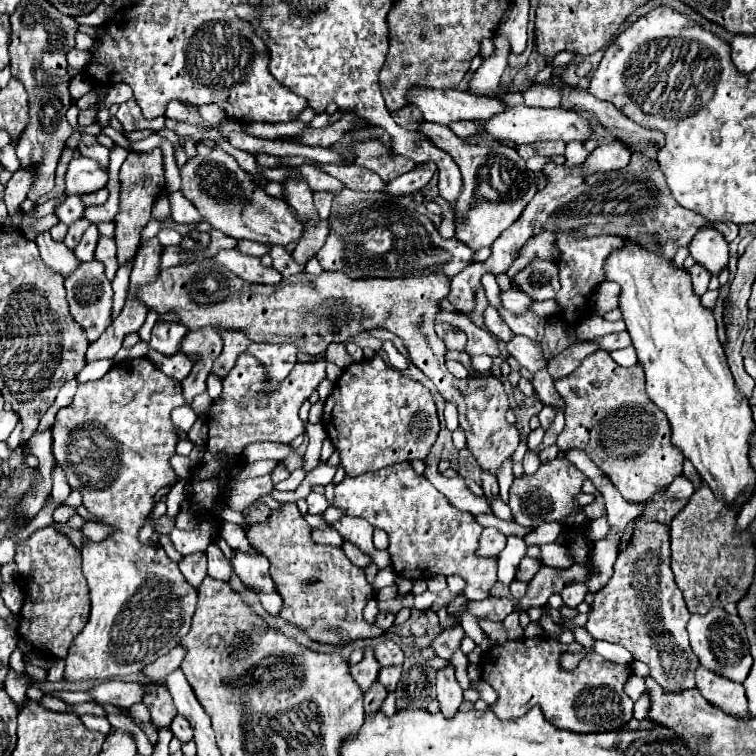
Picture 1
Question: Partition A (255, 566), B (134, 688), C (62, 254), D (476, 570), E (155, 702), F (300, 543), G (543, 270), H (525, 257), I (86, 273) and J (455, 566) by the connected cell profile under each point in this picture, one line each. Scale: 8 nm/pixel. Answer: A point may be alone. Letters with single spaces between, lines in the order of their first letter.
A
B
C
D J
E
F
G
H
I

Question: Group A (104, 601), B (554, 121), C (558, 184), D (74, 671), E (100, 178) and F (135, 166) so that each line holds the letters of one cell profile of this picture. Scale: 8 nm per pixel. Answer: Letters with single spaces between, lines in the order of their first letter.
A D
B
C
E
F

